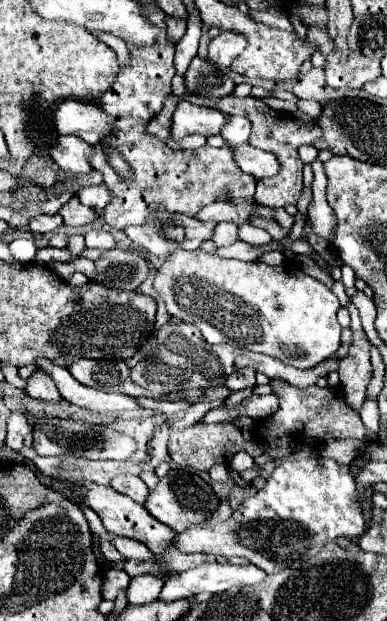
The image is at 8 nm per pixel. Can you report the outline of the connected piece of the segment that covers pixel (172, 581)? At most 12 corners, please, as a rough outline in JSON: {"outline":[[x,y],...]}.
{"outline":[[203,563],[171,575],[159,595],[171,603],[197,593],[255,585],[255,565]]}

